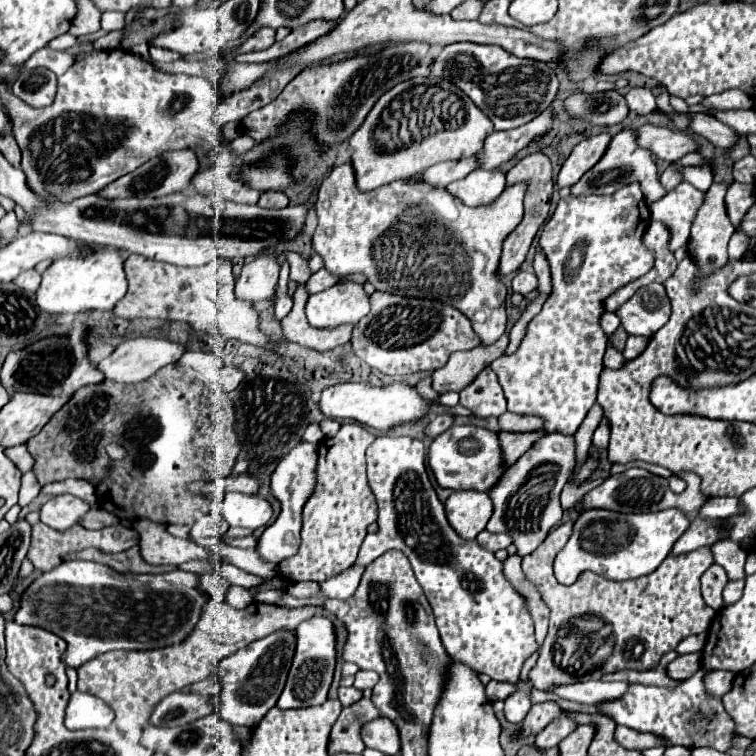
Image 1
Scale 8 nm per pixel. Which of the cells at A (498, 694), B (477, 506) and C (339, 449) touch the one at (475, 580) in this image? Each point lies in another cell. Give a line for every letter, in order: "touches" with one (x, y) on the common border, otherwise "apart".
A: touches (503, 681)
B: touches (453, 527)
C: touches (367, 479)

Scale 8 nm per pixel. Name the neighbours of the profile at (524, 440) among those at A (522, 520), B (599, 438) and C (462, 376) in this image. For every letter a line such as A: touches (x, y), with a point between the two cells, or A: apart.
A: touches (526, 450)
B: apart
C: apart

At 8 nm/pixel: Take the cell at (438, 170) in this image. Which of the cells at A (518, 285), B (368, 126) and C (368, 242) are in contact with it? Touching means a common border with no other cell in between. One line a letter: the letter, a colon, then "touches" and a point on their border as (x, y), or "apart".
A: apart
B: touches (446, 160)
C: touches (431, 184)

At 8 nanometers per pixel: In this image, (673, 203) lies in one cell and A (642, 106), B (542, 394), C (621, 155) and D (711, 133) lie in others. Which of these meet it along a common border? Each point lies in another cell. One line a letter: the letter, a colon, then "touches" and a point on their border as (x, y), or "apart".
A: apart
B: touches (649, 212)
C: touches (659, 199)
D: apart

